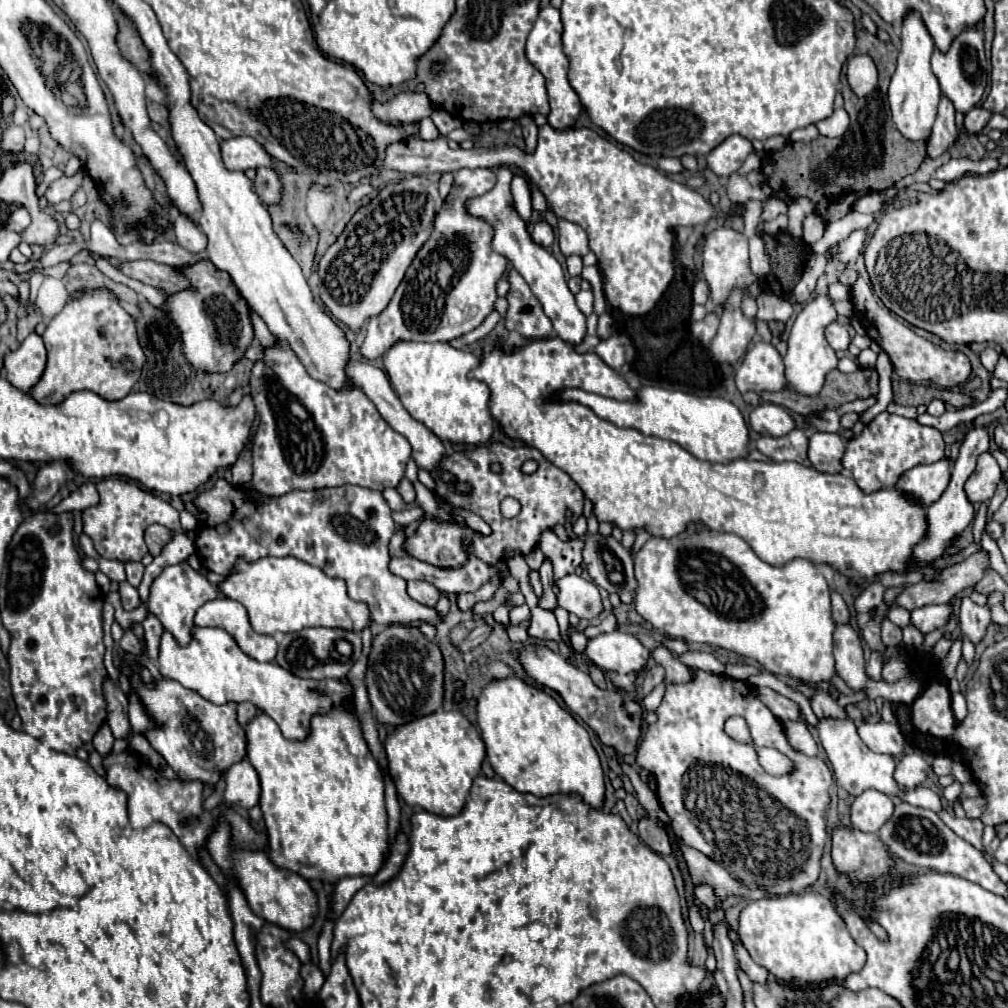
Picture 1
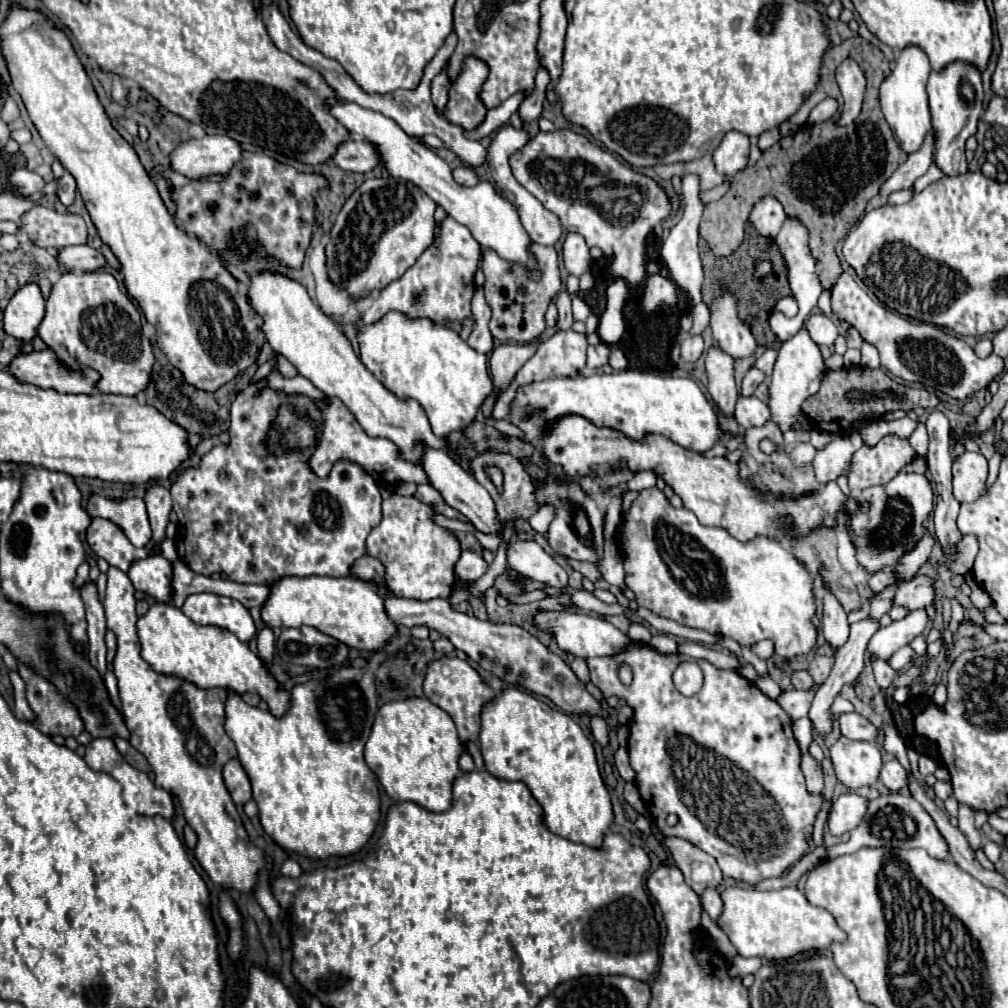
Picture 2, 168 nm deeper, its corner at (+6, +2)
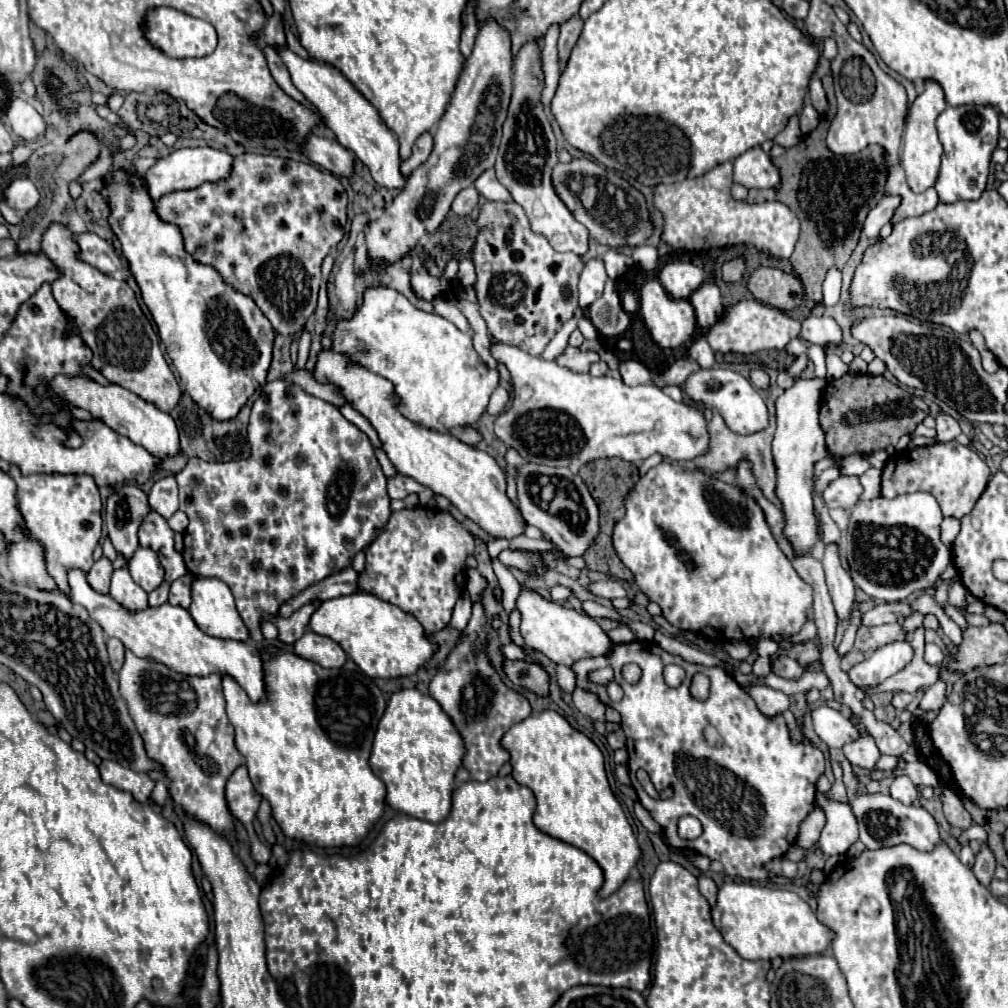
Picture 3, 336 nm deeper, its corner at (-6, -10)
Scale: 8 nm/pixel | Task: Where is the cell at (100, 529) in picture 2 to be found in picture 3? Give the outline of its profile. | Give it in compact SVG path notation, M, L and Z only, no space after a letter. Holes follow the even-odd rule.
M138 485L118 487L106 505L106 529L118 555L128 563L138 549L136 531L150 511L148 497Z

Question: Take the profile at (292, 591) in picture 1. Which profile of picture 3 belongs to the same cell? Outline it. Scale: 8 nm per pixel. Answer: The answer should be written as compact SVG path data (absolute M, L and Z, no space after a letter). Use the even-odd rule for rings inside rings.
M354 593L348 597L336 597L336 599L328 599L324 601L314 615L308 621L308 629L334 639L344 651L346 655L368 675L368 677L402 677L402 675L412 675L416 673L434 653L434 645L430 639L426 639L424 627L418 623L418 619L410 613L404 613L400 607L382 601L380 597L372 595L372 593Z

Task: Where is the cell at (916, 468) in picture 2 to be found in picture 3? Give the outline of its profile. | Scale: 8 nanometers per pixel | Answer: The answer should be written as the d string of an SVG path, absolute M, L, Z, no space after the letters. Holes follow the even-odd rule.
M956 441L948 445L930 445L930 447L916 447L916 449L904 449L900 453L890 455L884 471L882 471L882 495L892 499L902 493L914 493L914 491L928 491L936 497L944 517L964 517L968 515L982 493L988 487L988 481L992 477L990 467L978 453L970 447L964 447Z

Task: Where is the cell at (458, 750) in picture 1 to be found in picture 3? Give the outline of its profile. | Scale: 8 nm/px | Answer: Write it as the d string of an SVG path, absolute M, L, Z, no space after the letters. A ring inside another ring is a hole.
M402 689L394 693L388 701L386 713L380 719L376 737L374 737L374 747L370 755L370 767L380 777L388 789L386 793L386 803L402 813L408 813L412 817L420 817L424 821L440 823L448 817L452 809L452 793L456 789L456 771L462 767L462 759L466 755L466 745L448 717L448 713L428 695L422 695L416 689Z

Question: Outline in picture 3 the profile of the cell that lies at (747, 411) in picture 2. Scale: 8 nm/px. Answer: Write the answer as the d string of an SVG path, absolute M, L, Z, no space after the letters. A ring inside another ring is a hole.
M720 367L700 369L692 373L692 377L688 377L688 381L684 383L684 389L690 395L690 399L696 401L696 405L718 411L726 419L726 425L738 435L752 435L768 427L768 409L760 393L750 385L746 377L734 371L720 369Z

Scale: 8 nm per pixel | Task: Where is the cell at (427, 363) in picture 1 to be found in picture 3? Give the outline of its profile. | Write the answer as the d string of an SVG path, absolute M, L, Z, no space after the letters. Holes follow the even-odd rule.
M370 287L364 293L362 307L348 321L340 321L334 327L332 349L346 353L352 361L362 363L368 371L386 377L394 383L396 393L402 399L400 411L414 423L438 433L448 433L456 427L472 427L486 411L488 399L498 387L498 371L490 369L472 347L472 337L456 329L436 313L424 313L390 287Z

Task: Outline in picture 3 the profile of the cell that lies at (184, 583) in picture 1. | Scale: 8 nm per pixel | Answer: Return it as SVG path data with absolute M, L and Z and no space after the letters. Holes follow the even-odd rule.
M138 547L138 551L134 553L134 557L128 563L128 571L130 571L132 579L146 593L152 593L154 589L158 589L164 583L164 569L162 569L156 553L152 553L152 549Z

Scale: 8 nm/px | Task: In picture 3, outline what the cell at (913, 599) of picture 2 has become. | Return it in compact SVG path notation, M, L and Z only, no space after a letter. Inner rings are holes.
M908 601L898 603L882 603L872 607L868 613L862 615L862 625L884 625L884 623L898 623L914 613Z

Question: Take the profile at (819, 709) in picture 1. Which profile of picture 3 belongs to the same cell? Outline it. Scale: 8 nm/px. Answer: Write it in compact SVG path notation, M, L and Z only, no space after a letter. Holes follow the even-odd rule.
M784 653L776 655L776 659L772 661L772 671L778 677L784 677L788 681L798 681L804 675L804 669L798 665L798 661L788 657L788 655L784 655Z

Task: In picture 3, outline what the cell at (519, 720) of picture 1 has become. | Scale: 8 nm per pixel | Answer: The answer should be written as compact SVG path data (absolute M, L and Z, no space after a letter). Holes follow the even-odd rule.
M552 709L532 713L520 725L514 725L500 739L500 747L510 753L514 781L526 785L536 795L538 809L534 813L534 825L542 833L574 845L596 859L604 871L600 895L612 895L640 859L640 847L610 789L602 751Z

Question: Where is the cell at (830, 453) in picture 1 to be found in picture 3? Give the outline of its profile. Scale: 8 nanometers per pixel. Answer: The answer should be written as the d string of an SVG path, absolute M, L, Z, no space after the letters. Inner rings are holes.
M840 475L824 489L824 501L828 507L842 507L852 509L862 495L860 477L856 475Z

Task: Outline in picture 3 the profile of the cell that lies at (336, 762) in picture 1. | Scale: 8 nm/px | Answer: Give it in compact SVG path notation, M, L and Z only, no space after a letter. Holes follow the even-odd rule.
M268 649L266 655L262 655L264 659L264 671L266 671L266 699L268 701L260 701L260 703L250 703L246 691L232 679L232 677L224 677L222 679L222 687L224 687L224 697L226 697L226 713L230 723L234 725L234 741L236 741L236 749L244 755L246 759L246 767L250 771L252 783L256 785L256 791L270 803L272 807L272 815L276 819L276 823L280 825L282 833L288 839L306 843L306 845L314 845L314 847L358 847L370 833L370 829L378 823L378 819L384 813L384 801L386 801L386 787L384 783L372 773L368 759L372 753L372 741L376 735L376 725L380 723L380 717L384 715L386 709L386 701L382 691L378 689L378 685L364 675L362 671L350 671L350 669L320 669L320 665L312 665L310 661L304 661L300 657L296 657L294 653L288 651L276 651L276 649Z

